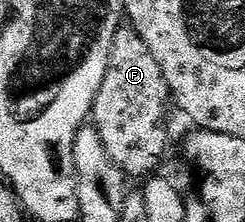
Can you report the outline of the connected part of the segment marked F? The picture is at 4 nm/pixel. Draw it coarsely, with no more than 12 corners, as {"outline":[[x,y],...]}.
{"outline":[[122,25],[91,123],[126,176],[169,147],[169,86]]}

